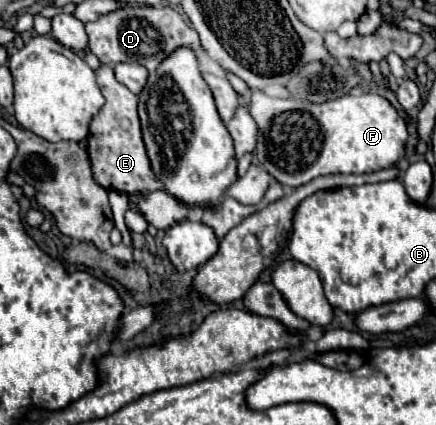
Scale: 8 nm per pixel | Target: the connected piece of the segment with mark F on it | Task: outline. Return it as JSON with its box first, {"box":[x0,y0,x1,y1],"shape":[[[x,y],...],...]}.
{"box":[201,87,409,239],"shape":[[[360,87],[352,89],[341,99],[327,101],[323,105],[311,105],[297,99],[273,99],[259,89],[253,89],[249,109],[259,127],[255,155],[277,181],[271,181],[265,197],[257,205],[243,205],[233,197],[223,197],[219,205],[207,209],[201,223],[211,227],[217,239],[225,237],[245,217],[281,199],[281,185],[301,187],[319,175],[363,175],[393,167],[403,159],[409,139],[407,125],[389,99],[377,93],[363,92]]]}

